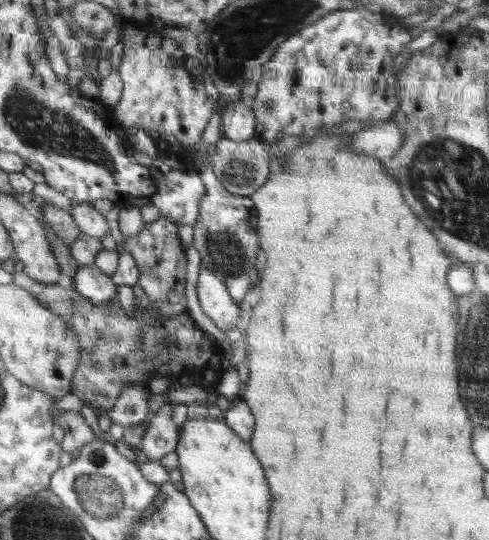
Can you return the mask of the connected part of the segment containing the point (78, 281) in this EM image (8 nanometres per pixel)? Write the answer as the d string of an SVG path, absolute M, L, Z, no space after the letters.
M81 265L73 275L72 288L94 303L102 303L117 297L117 286L107 273L97 265Z

